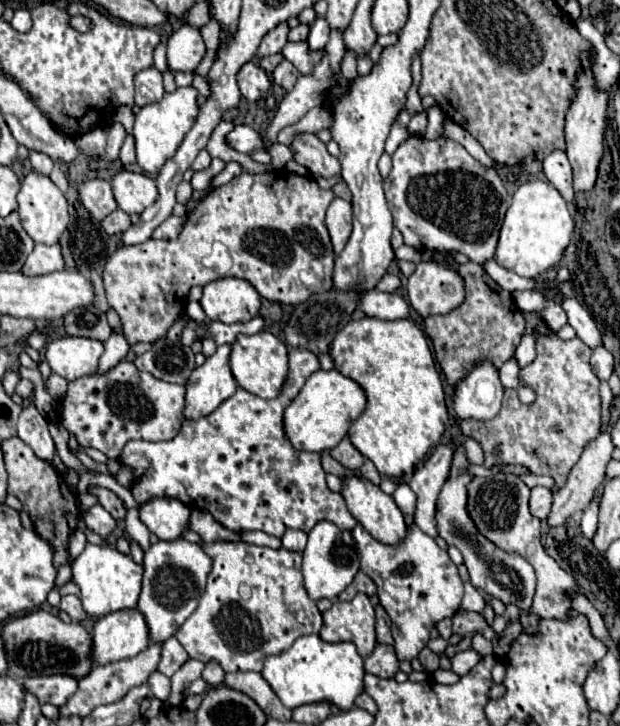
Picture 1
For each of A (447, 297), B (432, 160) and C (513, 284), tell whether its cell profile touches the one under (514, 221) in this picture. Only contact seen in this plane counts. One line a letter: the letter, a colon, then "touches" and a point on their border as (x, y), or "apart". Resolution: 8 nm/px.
A: apart
B: touches (501, 224)
C: touches (511, 270)

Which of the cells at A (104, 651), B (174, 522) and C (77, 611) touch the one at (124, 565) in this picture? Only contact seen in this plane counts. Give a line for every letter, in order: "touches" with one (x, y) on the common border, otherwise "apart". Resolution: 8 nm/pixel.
A: touches (116, 611)
B: apart
C: touches (83, 606)

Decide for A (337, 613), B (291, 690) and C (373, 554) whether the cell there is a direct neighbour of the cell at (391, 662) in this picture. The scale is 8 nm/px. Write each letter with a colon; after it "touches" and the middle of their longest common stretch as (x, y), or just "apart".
A: touches (371, 652)
B: touches (363, 665)
C: touches (395, 653)

